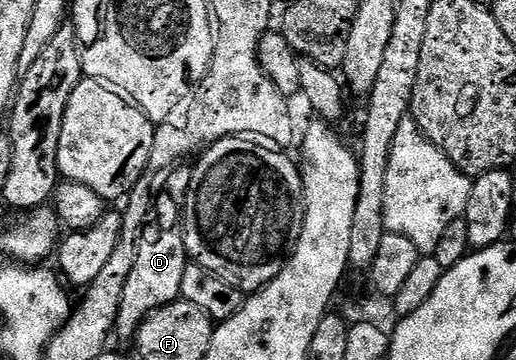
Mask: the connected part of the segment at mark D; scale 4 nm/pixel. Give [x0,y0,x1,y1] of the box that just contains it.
[114,209,188,344]

